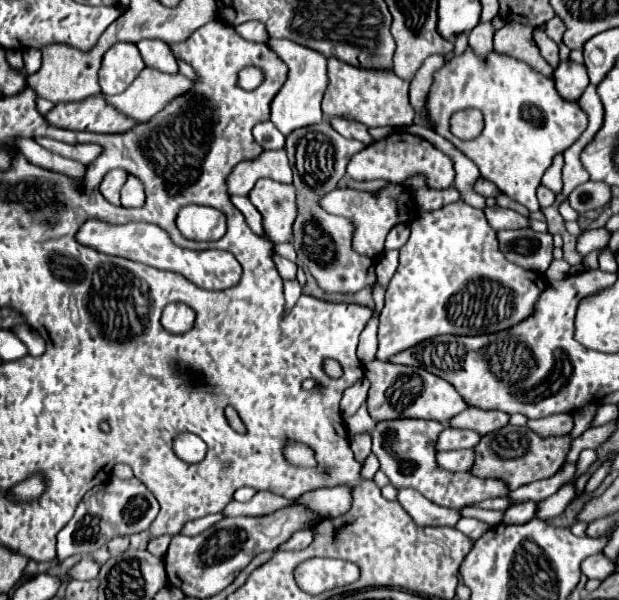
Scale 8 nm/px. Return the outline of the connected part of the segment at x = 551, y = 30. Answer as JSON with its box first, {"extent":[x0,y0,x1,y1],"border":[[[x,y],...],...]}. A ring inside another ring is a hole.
{"extent":[545,16,565,42],"border":[[[559,16],[551,18],[551,20],[547,22],[547,30],[545,30],[545,32],[551,36],[551,40],[555,40],[555,42],[561,42],[561,38],[563,38],[563,32],[565,32],[565,24],[563,24],[563,20],[561,20]]]}

